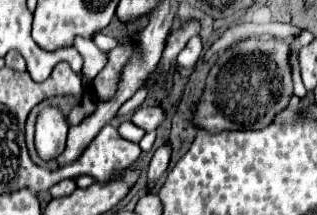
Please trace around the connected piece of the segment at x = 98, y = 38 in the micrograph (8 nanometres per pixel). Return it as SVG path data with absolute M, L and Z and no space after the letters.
M98 32L94 36L93 42L98 48L105 52L109 52L117 45L117 41L114 38L104 35L102 32Z

